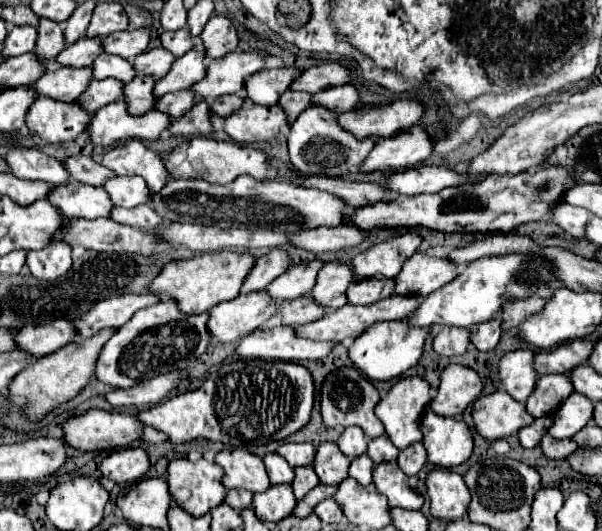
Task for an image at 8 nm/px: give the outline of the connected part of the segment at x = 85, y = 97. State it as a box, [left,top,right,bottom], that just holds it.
[78,78,124,112]

